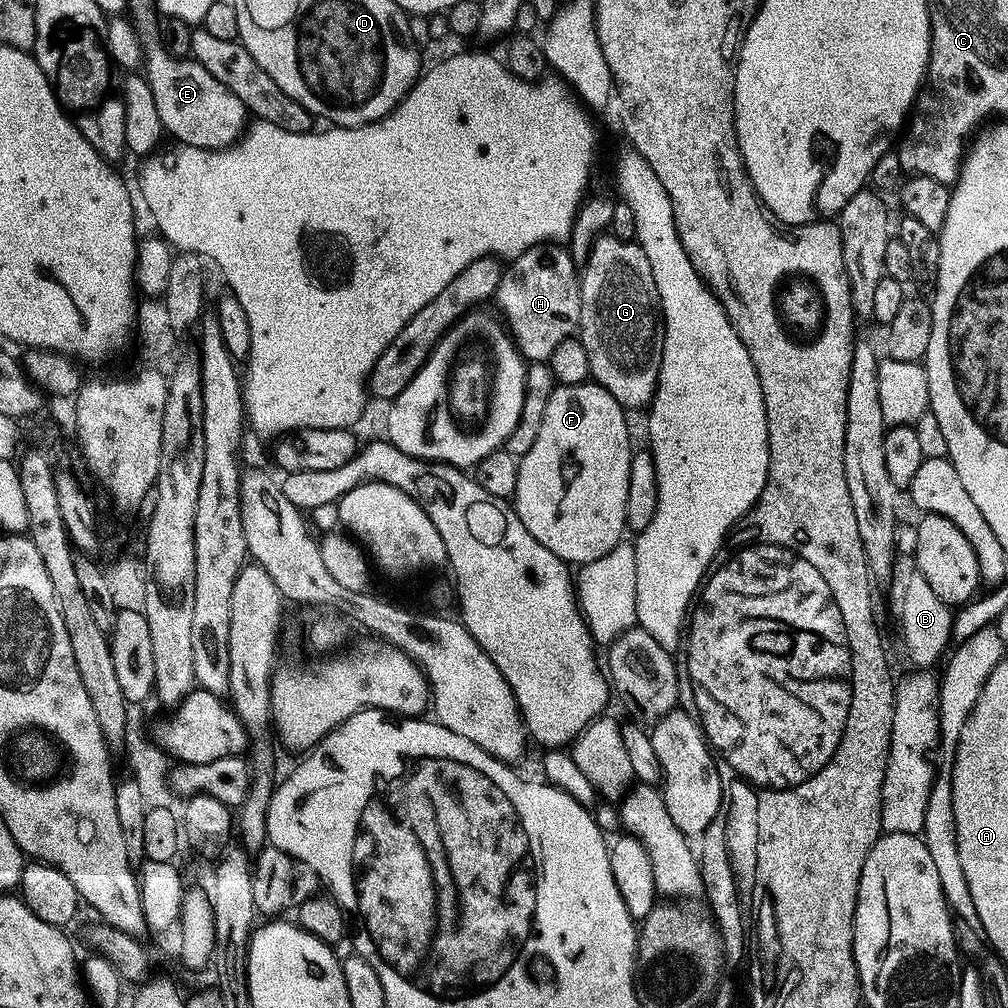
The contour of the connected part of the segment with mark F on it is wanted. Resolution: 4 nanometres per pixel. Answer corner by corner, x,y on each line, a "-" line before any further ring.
587,382
560,386
555,391
547,397
544,416
539,417
536,441
520,460
514,507
526,530
530,530
546,550
569,566
587,566
606,558
606,554
613,552
625,539
627,495
630,494
634,455
632,436
628,433
625,408
602,385

